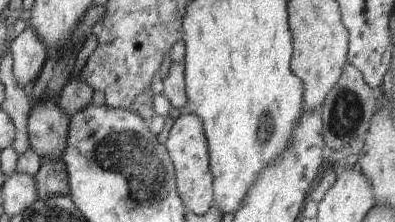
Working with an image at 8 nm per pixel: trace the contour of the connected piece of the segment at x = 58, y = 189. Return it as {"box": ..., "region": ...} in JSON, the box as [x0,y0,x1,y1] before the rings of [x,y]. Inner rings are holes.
{"box":[34,157,69,198],"region":[[[41,157],[42,164],[34,175],[39,198],[48,198],[53,194],[69,194],[68,173],[62,159]]]}

